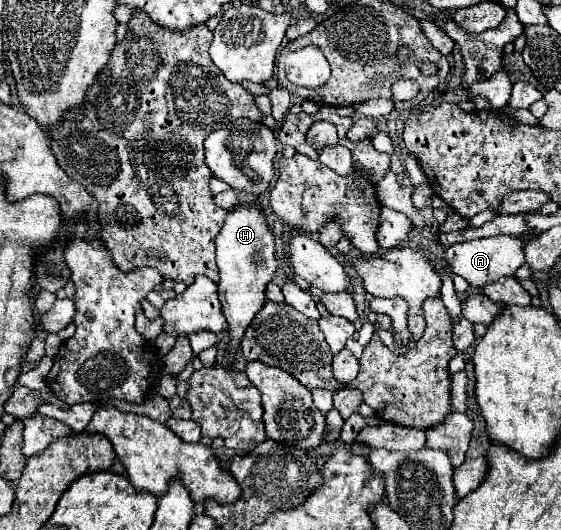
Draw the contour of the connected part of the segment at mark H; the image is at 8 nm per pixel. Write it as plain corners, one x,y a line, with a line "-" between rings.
240,204
230,210
222,230
216,236
216,264
220,270
218,298
228,322
230,348
238,348
240,340
256,316
256,312
266,302
266,284
274,278
276,256
274,256
274,234
262,214
254,204

